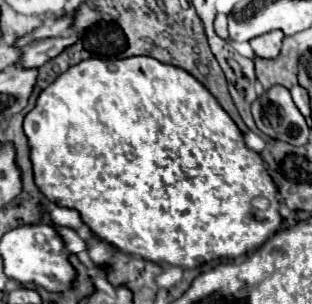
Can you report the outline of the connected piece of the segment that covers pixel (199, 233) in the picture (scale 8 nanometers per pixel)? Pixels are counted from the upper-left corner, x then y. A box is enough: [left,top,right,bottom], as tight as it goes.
[24,56,280,268]

